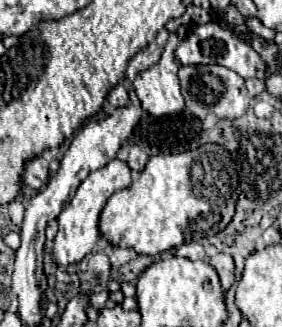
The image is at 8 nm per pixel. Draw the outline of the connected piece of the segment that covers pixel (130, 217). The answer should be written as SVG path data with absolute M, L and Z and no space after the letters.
M206 144L198 150L182 152L182 154L158 154L152 156L142 170L140 178L132 182L132 186L110 196L108 204L100 214L100 234L102 238L120 248L134 248L136 254L160 254L182 242L194 242L196 238L206 238L222 232L234 216L238 198L238 174L228 152L218 144Z

